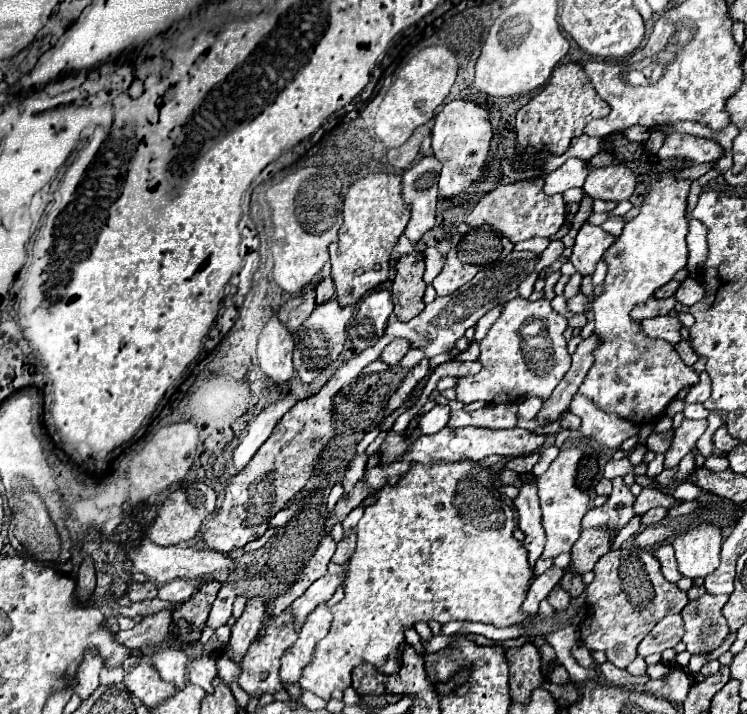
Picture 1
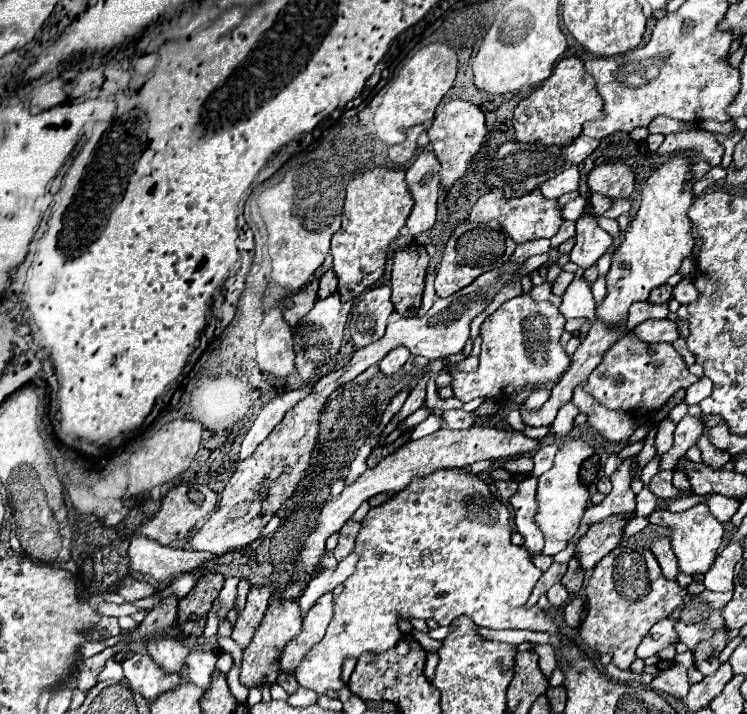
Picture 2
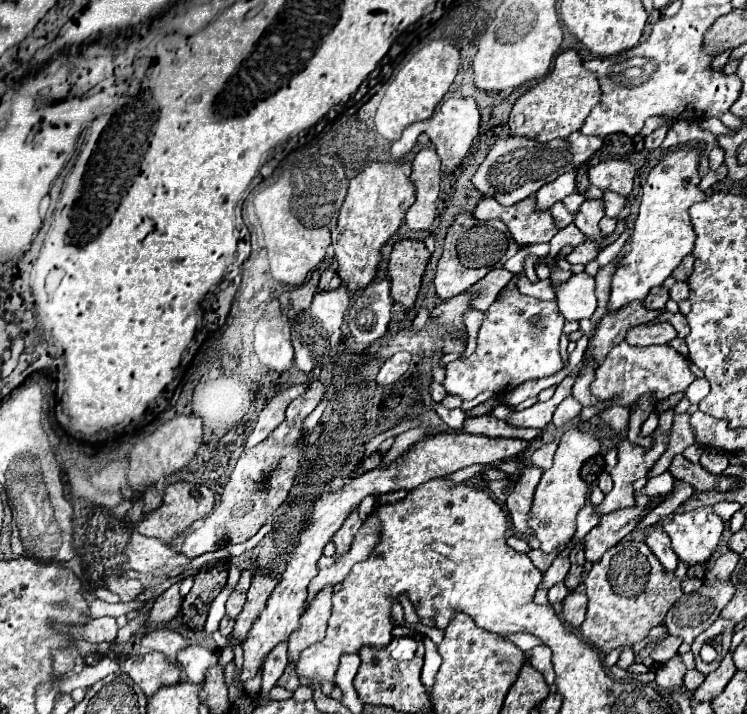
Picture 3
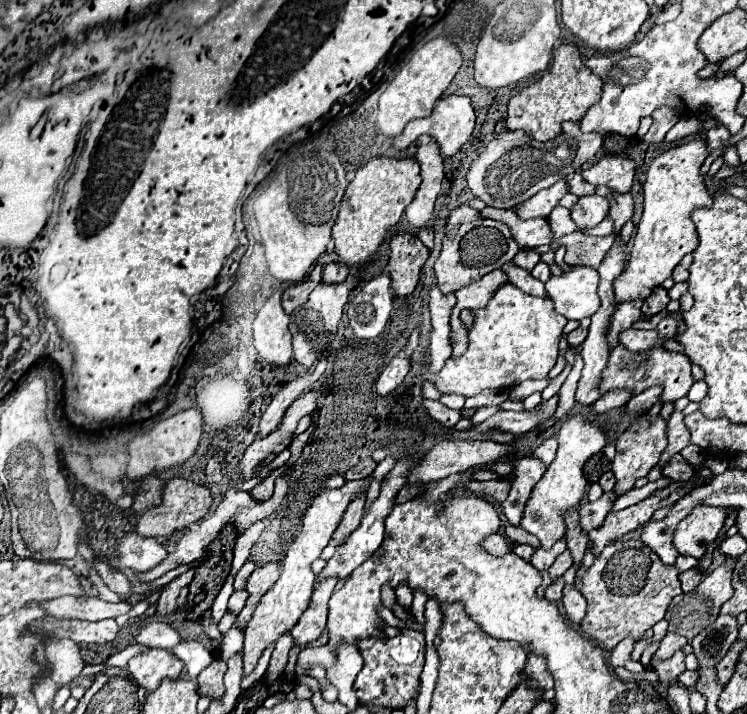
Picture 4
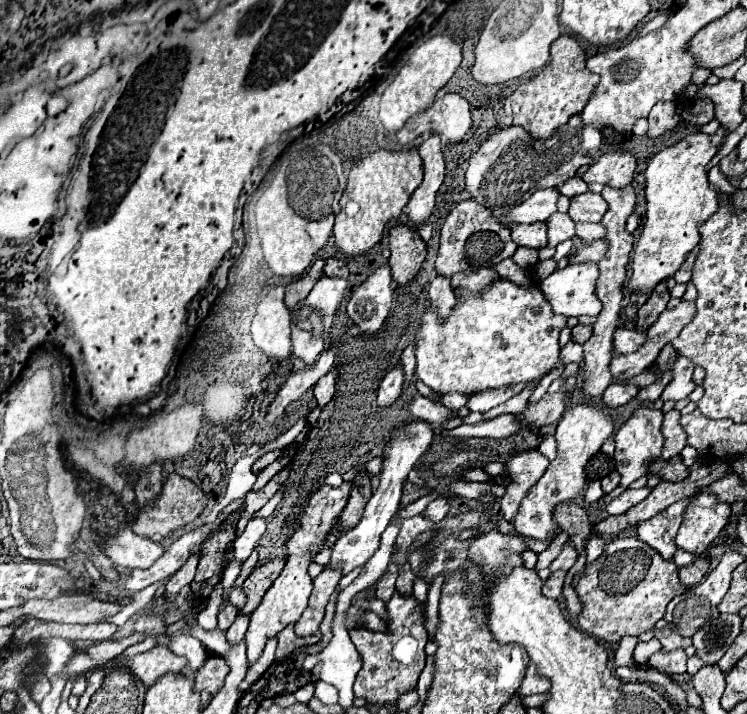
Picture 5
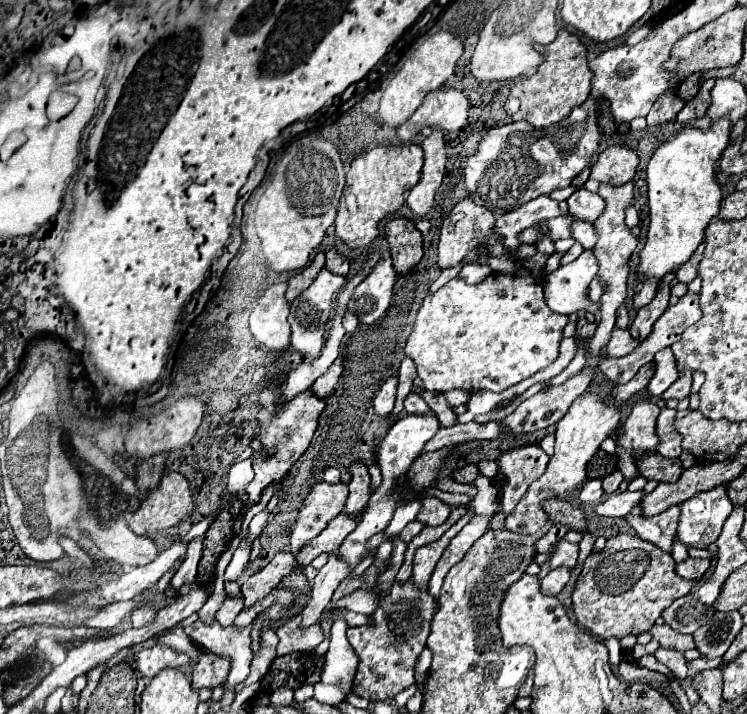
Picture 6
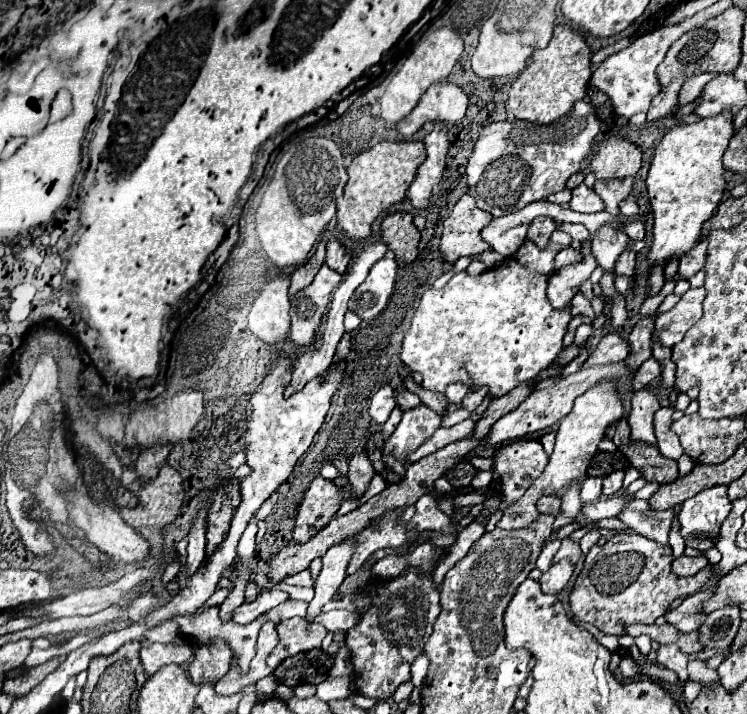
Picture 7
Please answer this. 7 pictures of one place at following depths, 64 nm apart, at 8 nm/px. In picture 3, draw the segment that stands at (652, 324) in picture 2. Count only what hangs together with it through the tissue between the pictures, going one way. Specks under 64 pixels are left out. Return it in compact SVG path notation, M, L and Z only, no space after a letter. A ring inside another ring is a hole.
M670 322L656 324L640 324L626 334L626 342L634 346L650 346L650 344L668 344L676 338L676 330Z

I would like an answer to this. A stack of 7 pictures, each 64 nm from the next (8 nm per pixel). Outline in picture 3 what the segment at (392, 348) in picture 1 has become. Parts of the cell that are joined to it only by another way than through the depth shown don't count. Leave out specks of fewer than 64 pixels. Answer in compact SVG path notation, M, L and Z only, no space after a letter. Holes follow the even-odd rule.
M396 352L394 356L390 356L390 358L382 364L376 382L378 382L378 384L384 384L384 386L386 386L386 384L394 384L394 382L408 370L410 358L412 358L412 356L410 356L408 352Z

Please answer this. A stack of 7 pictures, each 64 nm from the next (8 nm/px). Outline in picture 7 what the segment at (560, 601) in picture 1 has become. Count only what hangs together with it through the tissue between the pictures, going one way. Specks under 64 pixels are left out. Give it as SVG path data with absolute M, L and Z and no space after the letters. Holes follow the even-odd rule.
M560 560L558 564L552 564L550 570L540 576L542 592L544 594L558 594L568 584L572 570L574 570L574 566L568 560Z

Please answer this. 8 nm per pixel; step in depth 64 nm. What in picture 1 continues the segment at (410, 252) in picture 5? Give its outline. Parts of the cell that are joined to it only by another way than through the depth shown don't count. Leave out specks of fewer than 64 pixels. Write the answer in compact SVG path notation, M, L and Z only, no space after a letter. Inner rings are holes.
M412 252L398 260L396 264L396 278L392 284L392 300L394 300L394 314L398 320L412 320L424 310L424 290L426 282L422 280L424 274L424 254Z

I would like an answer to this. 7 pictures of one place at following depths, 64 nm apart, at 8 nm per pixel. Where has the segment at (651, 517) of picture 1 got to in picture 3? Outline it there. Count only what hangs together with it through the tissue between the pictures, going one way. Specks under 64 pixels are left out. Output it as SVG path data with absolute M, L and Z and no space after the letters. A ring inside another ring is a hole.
M710 506L674 516L668 514L660 518L660 524L672 538L672 550L688 568L710 560L724 530L722 518L714 514Z

